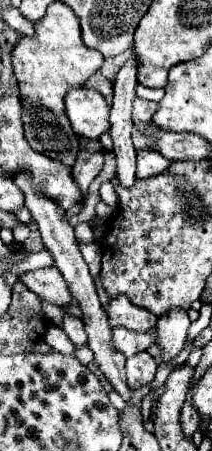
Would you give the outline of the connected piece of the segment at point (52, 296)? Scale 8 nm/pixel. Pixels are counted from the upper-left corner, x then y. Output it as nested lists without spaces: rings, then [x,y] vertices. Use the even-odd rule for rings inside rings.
[[[47,267],[47,269],[35,269],[29,273],[23,273],[19,277],[39,299],[65,307],[73,301],[71,291],[67,289],[67,283],[61,275],[61,271],[57,271],[57,267]]]

